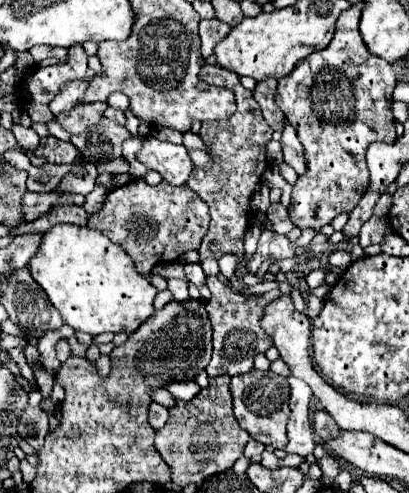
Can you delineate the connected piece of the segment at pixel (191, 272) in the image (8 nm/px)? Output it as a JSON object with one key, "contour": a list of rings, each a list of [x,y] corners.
{"contour":[[[188,263],[188,265],[184,267],[184,273],[186,273],[186,279],[198,287],[200,297],[202,297],[204,301],[208,301],[208,299],[210,299],[210,291],[208,291],[208,287],[206,287],[206,275],[204,275],[200,263]]]}

